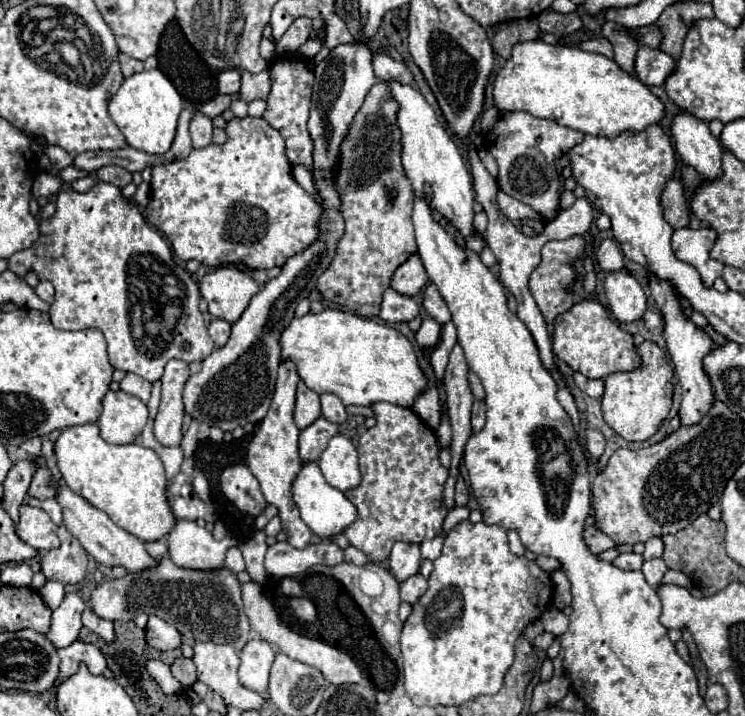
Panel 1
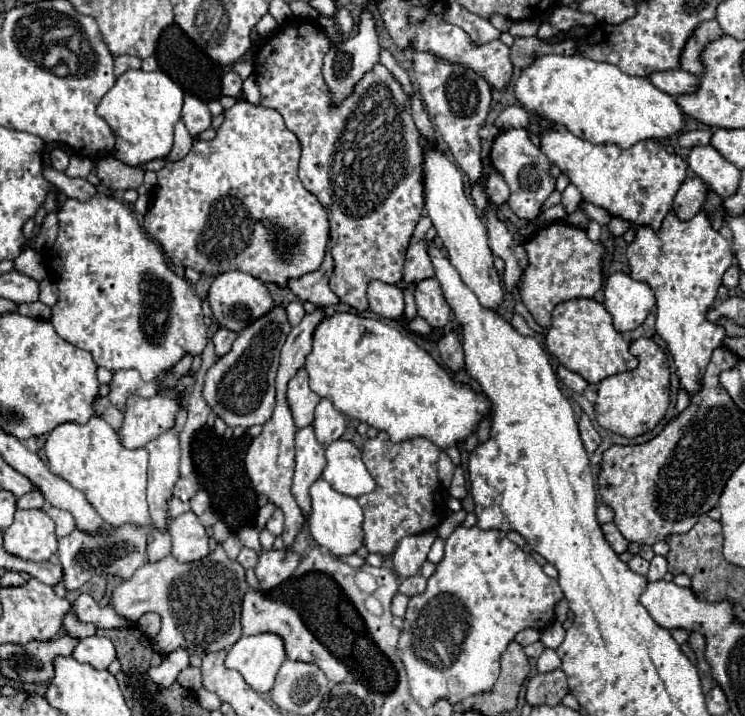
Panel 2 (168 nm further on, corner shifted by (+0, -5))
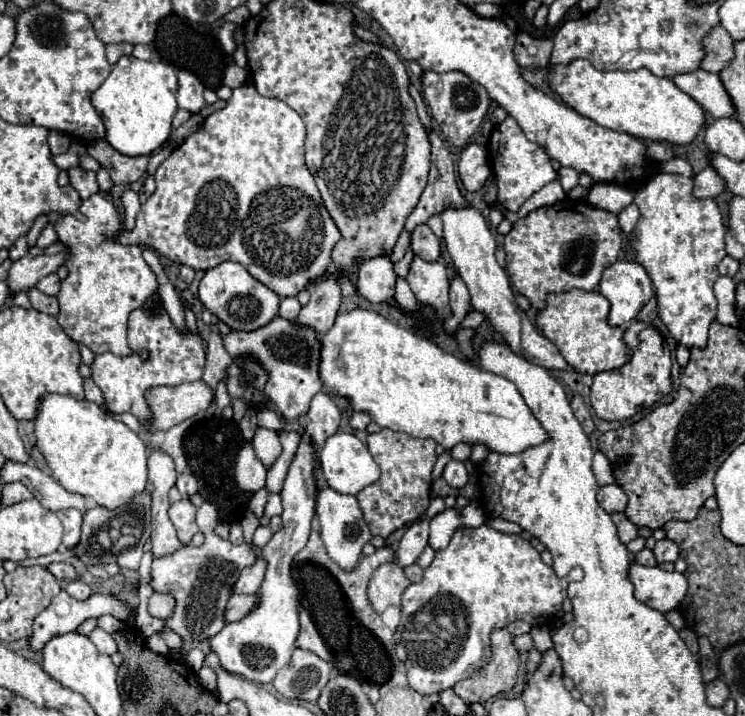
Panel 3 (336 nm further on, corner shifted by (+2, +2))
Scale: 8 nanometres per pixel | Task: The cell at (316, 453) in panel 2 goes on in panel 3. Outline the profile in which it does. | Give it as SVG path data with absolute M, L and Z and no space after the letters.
M296 421L286 423L288 431L298 431L302 435L300 447L296 451L296 457L288 469L288 477L282 487L282 523L284 527L274 533L274 537L260 549L262 559L266 561L266 577L260 585L260 591L256 593L258 603L256 607L240 621L236 623L226 623L222 631L218 631L210 639L210 651L218 655L220 665L232 673L240 675L248 681L268 685L274 681L276 673L288 663L292 657L292 651L296 649L294 641L298 637L300 625L298 625L298 607L300 607L300 589L296 581L292 579L290 573L290 563L294 555L306 545L310 527L312 527L312 517L314 517L314 507L316 507L316 485L314 485L314 463L316 463L316 449L304 427Z

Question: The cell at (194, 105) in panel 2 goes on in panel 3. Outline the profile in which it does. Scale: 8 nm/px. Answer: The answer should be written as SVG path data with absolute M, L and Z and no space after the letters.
M180 71L178 73L178 107L188 109L190 113L198 113L204 107L204 97L202 97L204 85L198 81L198 77L190 71Z

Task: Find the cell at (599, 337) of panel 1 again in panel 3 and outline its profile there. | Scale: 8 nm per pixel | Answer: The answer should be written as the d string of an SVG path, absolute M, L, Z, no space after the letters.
M570 289L564 293L550 293L546 297L546 307L538 313L536 325L540 327L544 337L558 347L562 357L578 373L596 375L600 371L618 369L624 363L628 363L632 357L632 351L626 347L622 339L624 331L620 327L610 327L606 323L608 311L610 311L610 303L604 295L596 291Z

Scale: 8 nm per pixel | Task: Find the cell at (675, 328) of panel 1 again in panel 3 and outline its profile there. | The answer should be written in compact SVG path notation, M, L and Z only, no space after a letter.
M656 173L650 177L642 189L636 191L634 203L640 209L640 221L632 233L632 249L636 261L648 271L656 297L658 297L658 315L666 323L672 337L690 347L704 347L708 339L708 327L716 319L716 297L712 285L718 279L718 263L726 257L724 235L726 227L720 215L720 209L714 199L696 199L692 195L692 179L676 173Z

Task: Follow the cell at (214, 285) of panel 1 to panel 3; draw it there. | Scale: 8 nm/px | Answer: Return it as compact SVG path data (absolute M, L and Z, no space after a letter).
M224 261L204 273L198 285L198 299L210 313L234 331L256 331L278 315L278 295L234 261Z

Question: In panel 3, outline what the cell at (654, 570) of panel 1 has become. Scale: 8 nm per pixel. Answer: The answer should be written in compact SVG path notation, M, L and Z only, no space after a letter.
M662 539L656 543L654 547L654 555L656 555L656 561L658 563L664 563L664 561L676 561L678 559L678 545L672 541L672 539Z

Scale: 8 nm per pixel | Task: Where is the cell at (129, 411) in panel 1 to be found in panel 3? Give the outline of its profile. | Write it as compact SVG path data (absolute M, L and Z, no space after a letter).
M202 379L176 387L154 387L146 393L152 407L152 431L168 431L184 419L208 409L214 401L214 391Z

